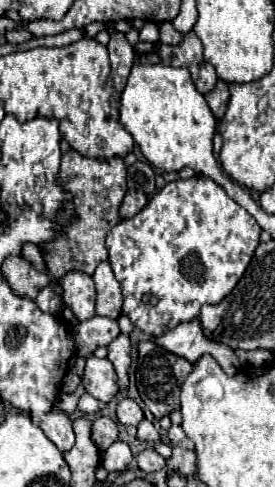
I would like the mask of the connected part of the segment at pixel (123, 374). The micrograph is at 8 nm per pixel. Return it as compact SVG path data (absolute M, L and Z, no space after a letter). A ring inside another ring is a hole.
M119 335L117 339L111 341L107 359L115 367L119 391L125 391L129 387L129 365L131 365L131 343L127 335Z

